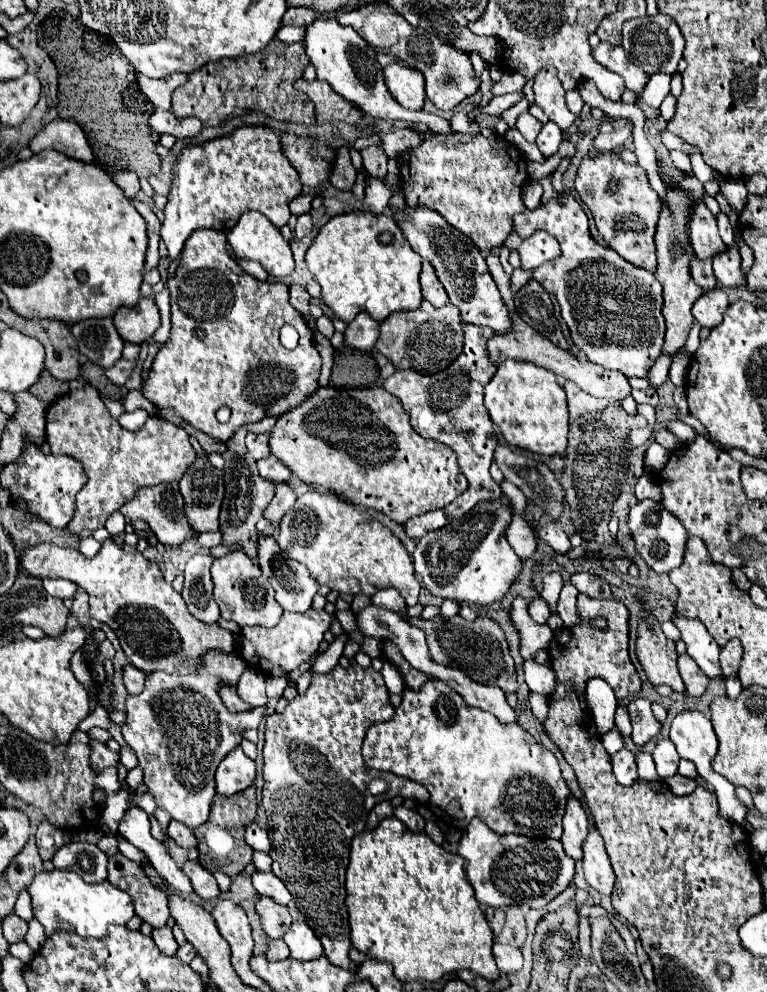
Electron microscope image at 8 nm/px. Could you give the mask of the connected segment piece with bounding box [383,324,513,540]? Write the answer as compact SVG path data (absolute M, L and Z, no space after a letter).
M463 324L463 330L465 330L463 352L449 368L445 368L437 374L417 374L417 372L397 370L383 384L383 388L389 390L389 394L393 394L393 396L397 396L397 400L401 400L405 412L411 418L411 426L413 426L413 430L417 430L419 436L423 436L427 440L437 440L437 442L453 448L453 452L457 454L457 460L459 460L459 468L469 482L469 488L465 490L465 494L461 494L457 500L453 500L451 508L441 508L441 510L428 512L423 516L413 516L403 524L407 536L413 540L419 540L425 532L443 528L451 520L455 520L455 518L463 516L467 510L471 510L477 502L495 502L497 500L497 502L505 504L505 508L513 510L511 500L501 492L501 486L495 484L489 474L497 438L493 432L493 422L489 418L489 412L483 404L483 388L493 378L493 374L497 370L497 366L493 366L493 362L487 356L487 350L485 350L487 340L493 338L495 334L489 328L479 328L473 324Z

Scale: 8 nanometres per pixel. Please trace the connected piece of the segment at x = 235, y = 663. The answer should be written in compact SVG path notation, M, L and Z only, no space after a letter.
M209 650L205 652L201 664L197 666L197 672L187 676L167 674L167 672L149 672L145 678L145 688L137 696L125 698L125 724L121 726L121 734L125 742L135 750L139 766L143 768L143 784L153 794L157 806L165 808L169 816L177 822L183 822L191 830L207 822L209 808L215 796L215 768L217 764L231 752L239 742L243 740L243 732L249 729L257 729L263 708L244 712L229 712L219 700L219 690L223 686L235 686L241 672L245 672L247 664L241 660L239 652L217 652Z

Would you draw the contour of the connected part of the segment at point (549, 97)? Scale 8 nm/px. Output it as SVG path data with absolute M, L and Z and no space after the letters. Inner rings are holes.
M541 68L541 72L537 72L533 92L535 104L539 104L549 120L555 122L561 130L567 130L575 122L577 116L565 106L565 90L557 78L555 68Z

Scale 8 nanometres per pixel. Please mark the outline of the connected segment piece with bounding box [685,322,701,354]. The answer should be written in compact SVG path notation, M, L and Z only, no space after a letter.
M695 322L693 324L693 328L689 330L689 336L687 336L687 344L685 344L685 350L689 350L691 354L697 350L697 346L699 346L699 330L701 330L701 326Z

